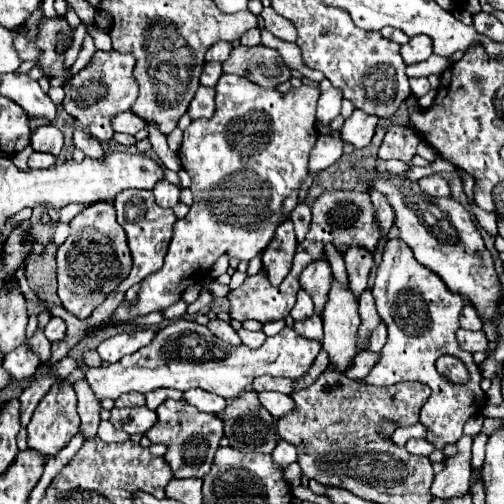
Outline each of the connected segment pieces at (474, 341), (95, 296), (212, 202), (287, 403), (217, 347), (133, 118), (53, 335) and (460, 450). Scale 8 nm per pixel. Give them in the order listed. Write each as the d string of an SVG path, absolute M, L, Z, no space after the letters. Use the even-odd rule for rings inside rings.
M460 328L458 334L456 334L456 340L458 340L460 348L466 350L466 352L470 352L470 354L474 354L474 352L484 352L484 350L488 348L486 336L484 336L482 330L478 330L478 332L468 332L468 330L462 330L462 328Z
M110 202L86 206L70 222L70 236L56 252L58 262L58 298L76 318L86 318L116 286L130 274L132 256L126 244L126 232L116 222L116 210Z
M222 74L216 86L214 116L204 118L204 120L194 120L184 130L184 142L182 142L182 148L178 150L182 168L192 178L190 190L194 194L194 204L190 206L188 216L174 224L174 236L170 240L164 266L142 280L138 302L134 306L128 306L126 300L124 304L120 304L118 312L114 312L112 316L110 326L118 322L126 322L128 318L144 316L154 310L164 310L170 304L178 302L182 292L190 284L196 284L204 276L208 276L212 264L222 254L250 262L254 256L262 254L268 248L268 244L274 238L276 228L288 218L282 210L284 198L290 192L298 190L308 176L308 156L318 138L316 124L314 124L318 96L320 96L318 88L310 88L304 84L298 88L298 94L294 92L280 94L278 90L264 90L252 84L250 80L244 80L242 76Z
M260 392L258 400L274 418L280 418L292 410L292 398L280 392Z
M176 320L158 330L156 340L140 348L138 352L128 354L106 368L90 368L86 380L98 400L116 400L118 396L128 392L146 394L156 388L176 388L180 392L186 392L190 388L202 388L222 398L236 398L246 390L246 386L254 382L254 378L264 374L286 378L304 376L320 350L320 342L300 336L292 326L286 326L280 334L266 338L260 348L250 350L248 346L226 344L224 340L208 332L206 326L190 320Z
M120 112L118 116L112 118L112 128L114 132L126 132L126 134L136 134L138 130L146 128L146 124L132 112Z
M52 318L52 320L48 322L48 326L46 326L44 332L46 332L46 338L48 338L50 342L58 342L58 340L62 340L64 334L66 334L66 324L64 324L62 318Z
M462 436L456 442L456 454L444 460L446 468L434 476L432 482L432 496L434 498L462 498L468 494L470 488L470 450L472 450L472 436Z

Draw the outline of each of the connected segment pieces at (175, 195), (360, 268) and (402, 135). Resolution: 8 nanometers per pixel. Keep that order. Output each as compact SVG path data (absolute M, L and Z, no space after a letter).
M164 180L164 184L156 184L156 188L152 190L156 196L156 204L162 208L172 208L180 202L180 190L170 184L168 180Z
M352 244L348 246L344 260L346 260L348 278L350 278L350 288L356 296L360 296L360 292L366 288L366 282L368 282L368 272L372 268L372 254L360 244Z
M392 126L386 136L384 142L380 146L378 158L382 160L402 160L402 162L410 162L412 156L416 154L416 146L420 144L420 134L414 132L414 128L410 126Z

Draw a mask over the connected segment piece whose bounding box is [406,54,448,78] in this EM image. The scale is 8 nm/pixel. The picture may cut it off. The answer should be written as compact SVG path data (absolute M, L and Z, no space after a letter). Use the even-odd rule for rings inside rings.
M432 54L428 60L424 60L422 64L416 64L416 66L408 66L406 68L406 74L408 78L420 78L420 76L430 76L430 74L440 74L448 68L448 60L446 58L440 58L436 54Z

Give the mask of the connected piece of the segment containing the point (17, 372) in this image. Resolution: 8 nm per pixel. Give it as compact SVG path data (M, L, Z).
M22 344L20 348L16 348L14 352L4 356L4 370L10 372L12 378L22 380L22 378L34 376L40 362L42 362L40 356L36 356L26 344Z

